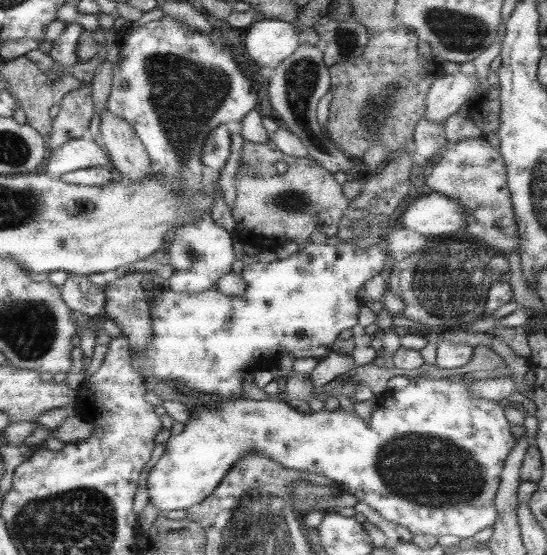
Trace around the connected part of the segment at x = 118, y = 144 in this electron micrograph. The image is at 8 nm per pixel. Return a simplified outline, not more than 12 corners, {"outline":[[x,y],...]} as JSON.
{"outline":[[107,110],[99,141],[116,179],[151,175],[133,129]]}

